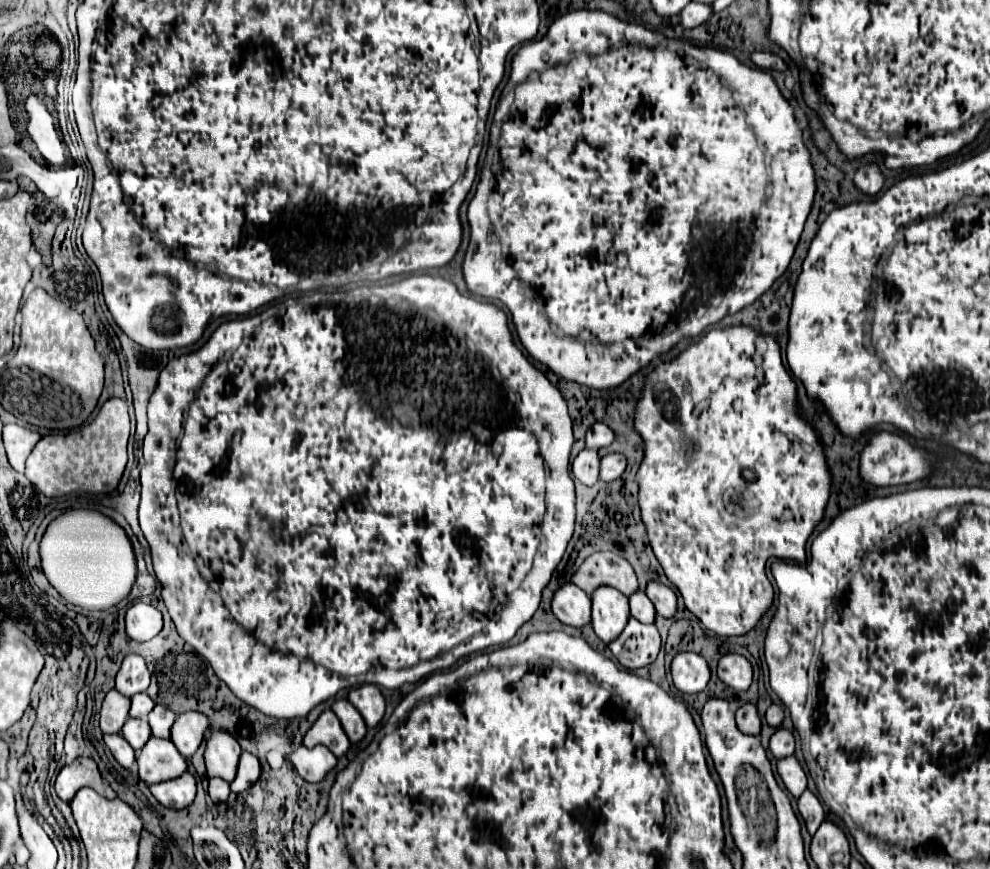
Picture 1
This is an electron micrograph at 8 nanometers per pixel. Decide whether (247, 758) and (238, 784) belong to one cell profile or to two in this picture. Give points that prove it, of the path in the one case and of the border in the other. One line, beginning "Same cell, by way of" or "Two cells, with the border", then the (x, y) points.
Same cell, by way of (245, 771)

